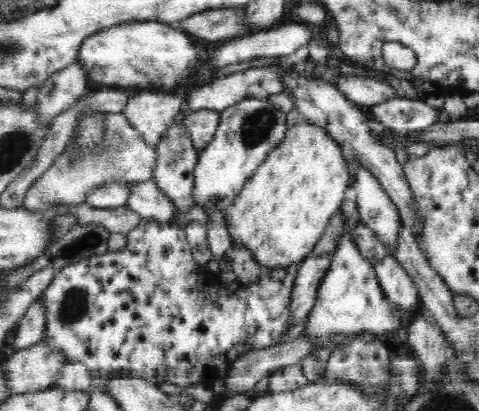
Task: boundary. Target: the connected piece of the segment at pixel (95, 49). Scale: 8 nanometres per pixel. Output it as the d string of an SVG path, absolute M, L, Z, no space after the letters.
M160 21L117 24L106 32L95 33L93 37L88 37L79 49L76 62L95 83L119 85L119 87L141 87L151 91L171 91L187 81L187 71L197 63L197 51L191 43L192 40L185 32L175 29L175 25Z

